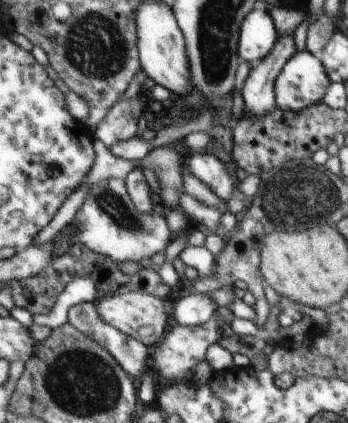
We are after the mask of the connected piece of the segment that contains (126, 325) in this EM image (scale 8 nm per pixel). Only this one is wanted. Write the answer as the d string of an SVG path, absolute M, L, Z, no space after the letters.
M140 291L105 295L98 301L96 299L93 304L96 314L106 324L113 326L125 335L139 340L151 349L159 344L169 328L163 300L152 295L142 294Z

